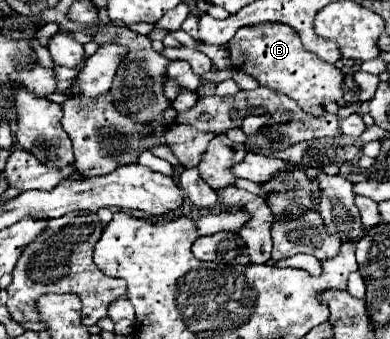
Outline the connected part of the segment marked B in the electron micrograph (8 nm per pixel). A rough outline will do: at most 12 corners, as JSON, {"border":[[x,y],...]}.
{"border":[[279,22],[227,42],[237,70],[309,116],[343,98],[343,72]]}

